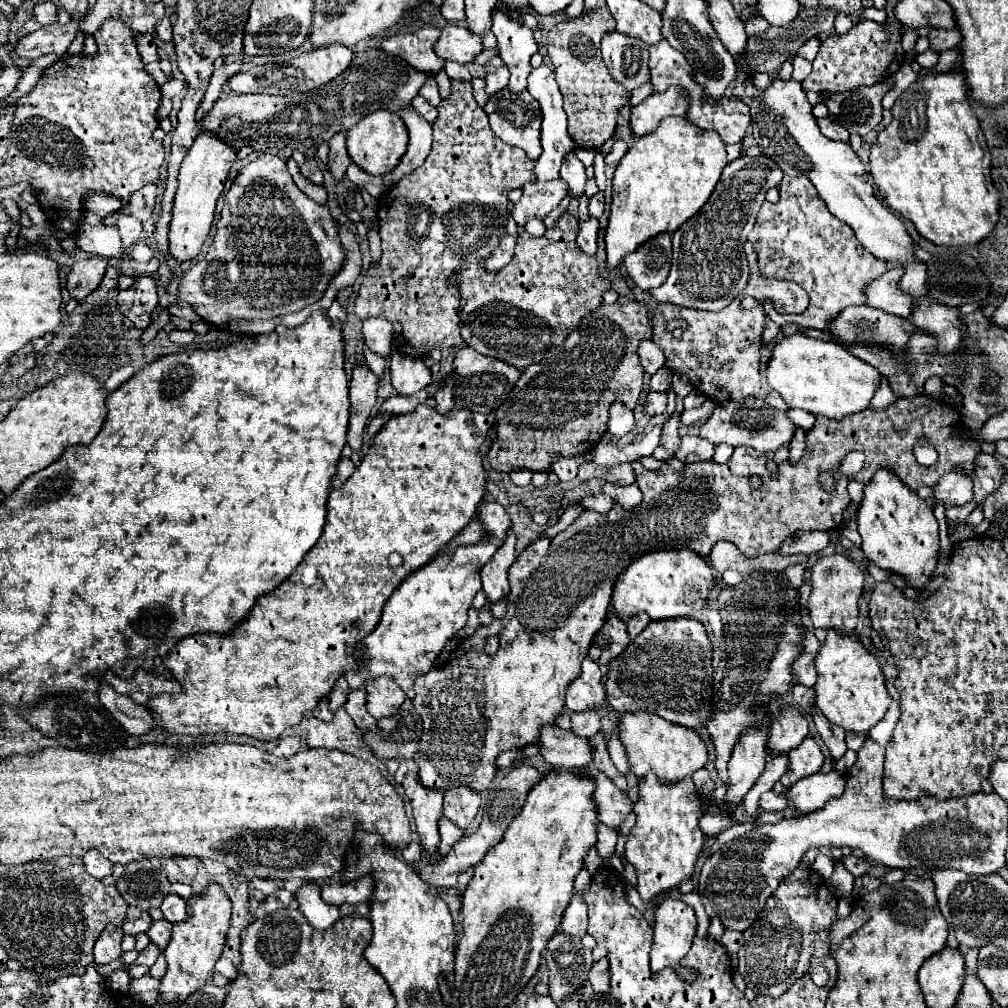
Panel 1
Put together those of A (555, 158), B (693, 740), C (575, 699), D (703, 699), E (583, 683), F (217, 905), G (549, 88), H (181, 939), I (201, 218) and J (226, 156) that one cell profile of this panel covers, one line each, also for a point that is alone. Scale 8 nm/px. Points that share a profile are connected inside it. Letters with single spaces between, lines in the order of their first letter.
A G
B
C E
D
F H
I J

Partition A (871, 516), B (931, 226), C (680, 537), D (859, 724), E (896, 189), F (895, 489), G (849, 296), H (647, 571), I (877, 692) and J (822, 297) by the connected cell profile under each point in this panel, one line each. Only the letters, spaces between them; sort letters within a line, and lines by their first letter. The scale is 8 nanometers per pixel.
A F
B E
C
D I
G J
H

